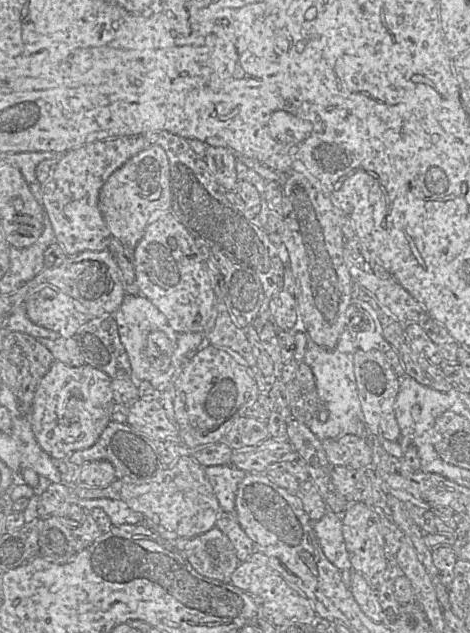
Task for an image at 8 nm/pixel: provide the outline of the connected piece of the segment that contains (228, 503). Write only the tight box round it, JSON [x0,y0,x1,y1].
[204,465,249,511]

